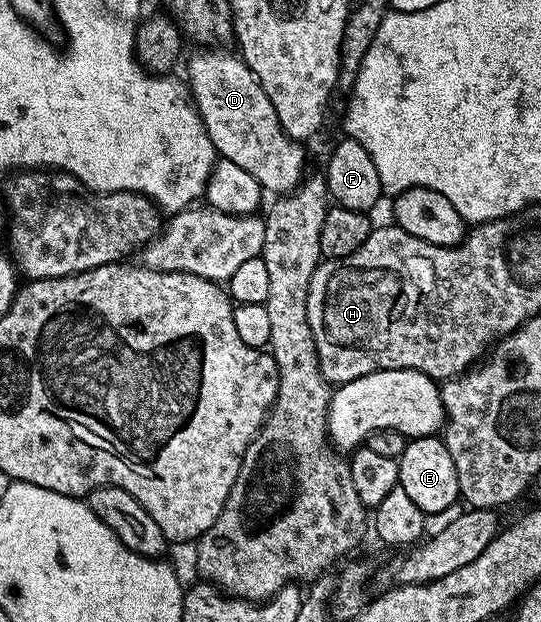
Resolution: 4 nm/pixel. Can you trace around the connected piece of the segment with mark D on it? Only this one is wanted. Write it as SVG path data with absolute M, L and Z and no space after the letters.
M204 47L188 61L187 88L200 114L212 146L223 160L238 163L258 179L261 190L273 189L276 195L289 194L306 176L304 148L288 137L278 123L274 103L262 91L262 83L235 52L219 53L219 48Z

